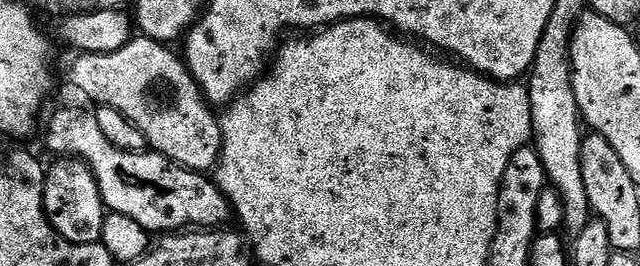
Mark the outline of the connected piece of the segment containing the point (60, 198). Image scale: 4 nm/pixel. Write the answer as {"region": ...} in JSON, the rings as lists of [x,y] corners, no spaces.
{"region":[[[59,158],[56,164],[46,169],[47,177],[43,187],[43,209],[47,221],[61,238],[74,244],[98,244],[101,241],[101,226],[108,211],[103,206],[101,190],[91,167],[74,158]]]}

